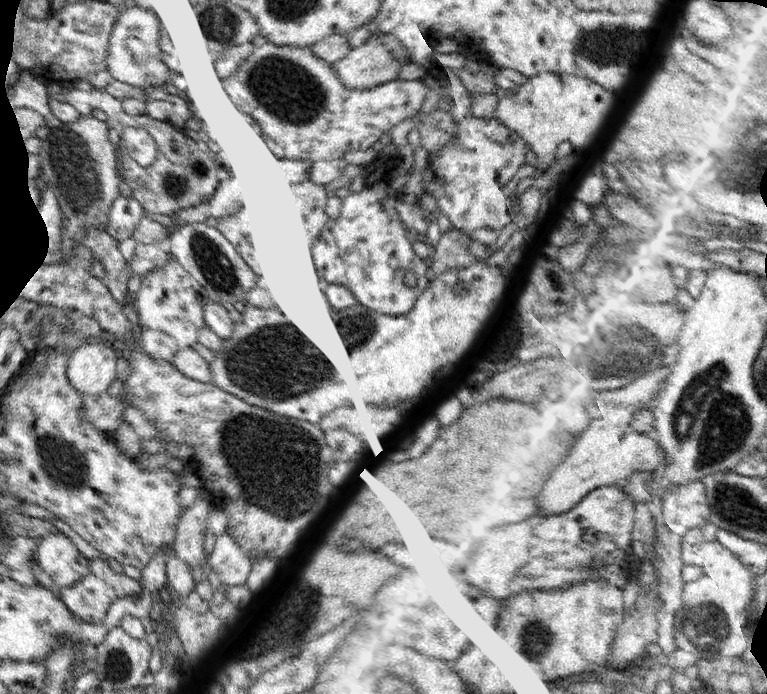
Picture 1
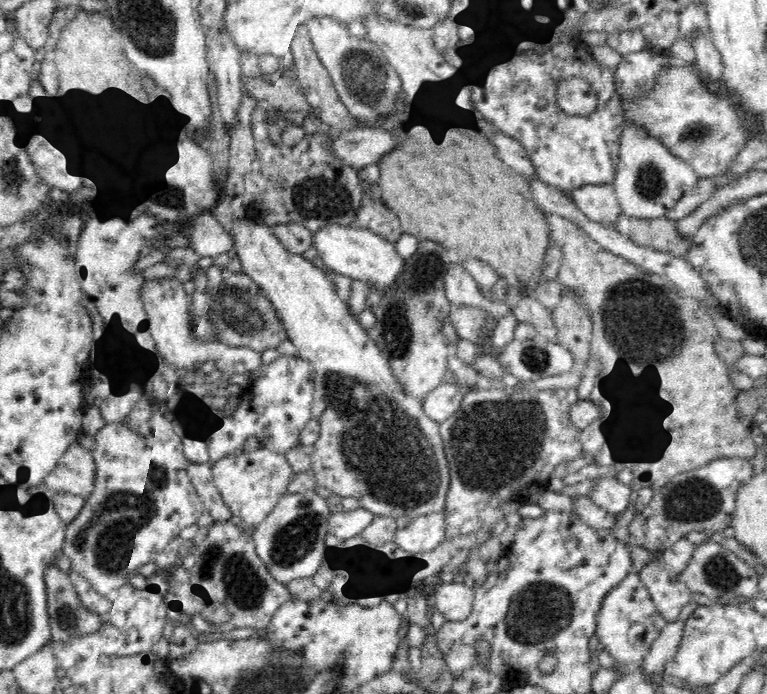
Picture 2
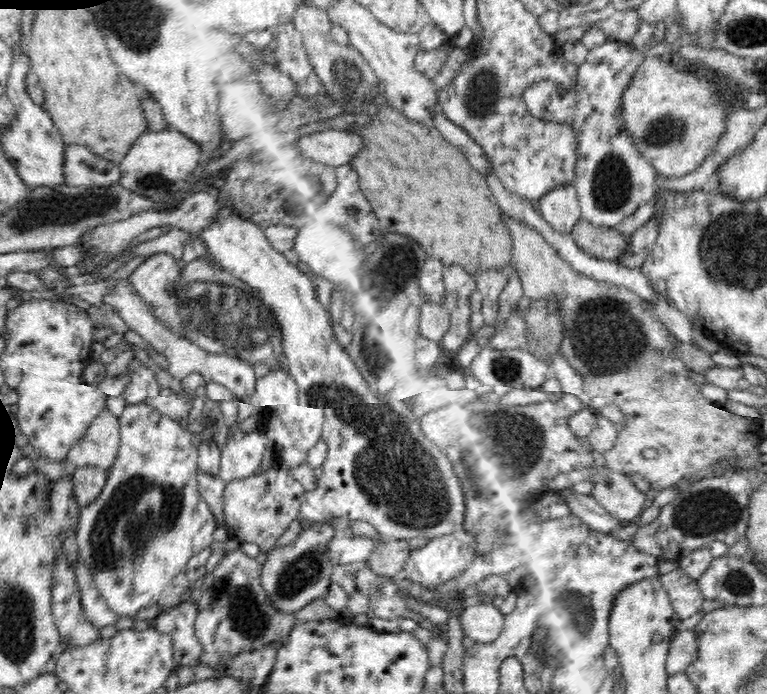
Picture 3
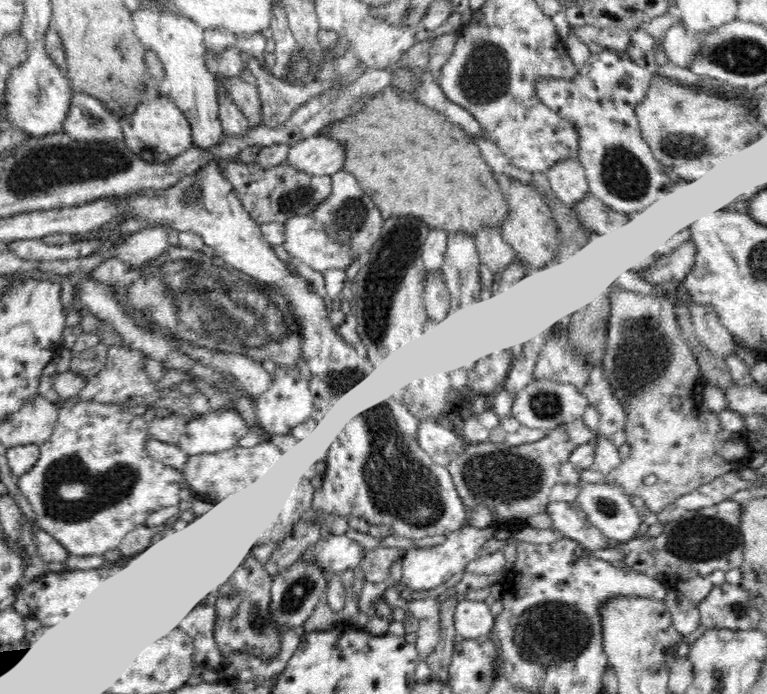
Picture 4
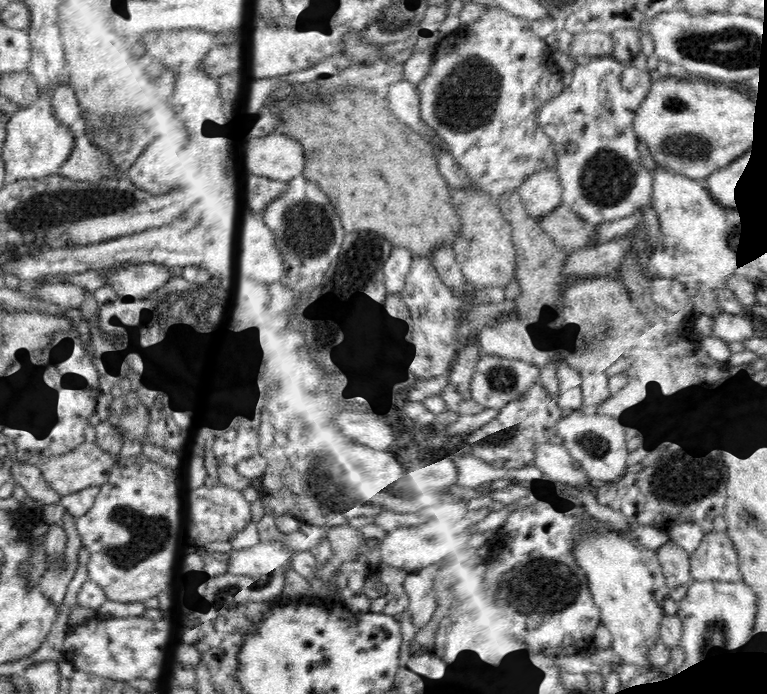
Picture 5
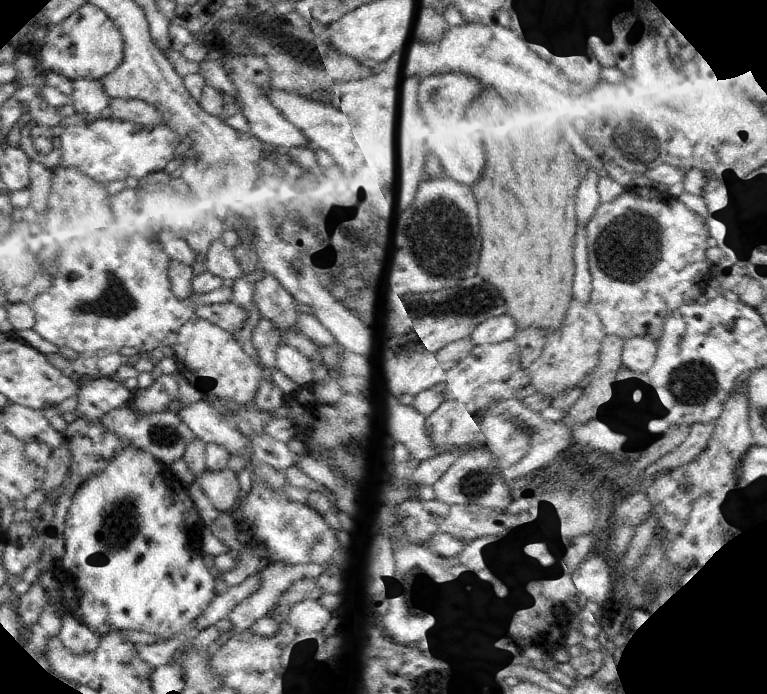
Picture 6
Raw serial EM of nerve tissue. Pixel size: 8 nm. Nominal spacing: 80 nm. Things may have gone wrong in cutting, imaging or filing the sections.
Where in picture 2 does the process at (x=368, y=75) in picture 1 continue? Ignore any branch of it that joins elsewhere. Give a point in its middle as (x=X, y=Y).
(x=75, y=473)

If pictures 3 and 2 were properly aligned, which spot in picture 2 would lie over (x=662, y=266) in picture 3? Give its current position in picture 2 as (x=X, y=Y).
(x=701, y=252)

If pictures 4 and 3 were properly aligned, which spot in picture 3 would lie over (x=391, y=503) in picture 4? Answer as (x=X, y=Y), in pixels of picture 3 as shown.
(x=389, y=495)

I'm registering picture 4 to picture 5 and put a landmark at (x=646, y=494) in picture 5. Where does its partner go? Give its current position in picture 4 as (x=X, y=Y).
(x=658, y=551)

